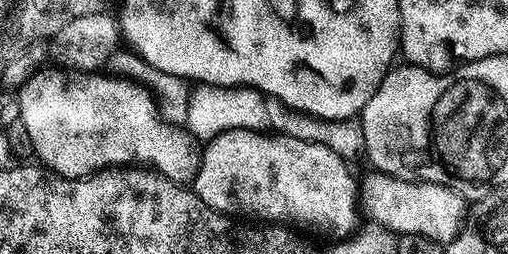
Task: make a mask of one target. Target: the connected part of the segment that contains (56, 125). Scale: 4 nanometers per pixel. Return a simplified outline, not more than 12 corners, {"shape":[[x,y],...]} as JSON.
{"shape":[[39,68],[16,94],[63,178],[138,163],[193,183],[199,147],[145,87]]}

